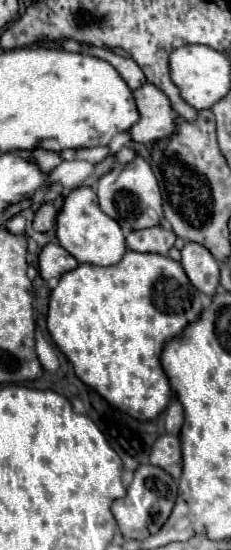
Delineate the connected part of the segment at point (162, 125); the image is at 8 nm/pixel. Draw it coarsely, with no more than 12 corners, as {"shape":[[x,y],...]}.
{"shape":[[152,83],[134,91],[138,143],[174,135],[178,113]]}

